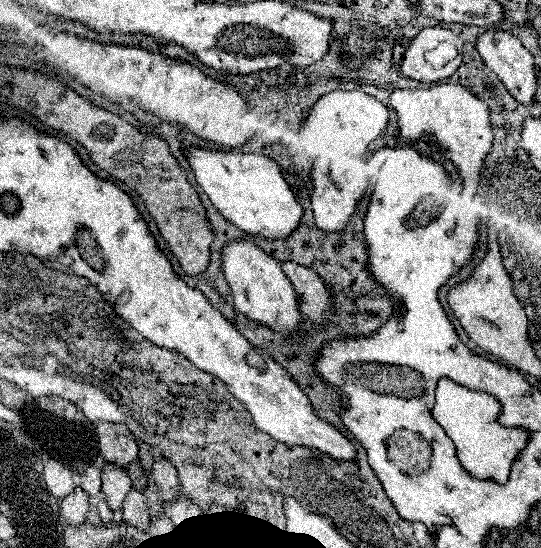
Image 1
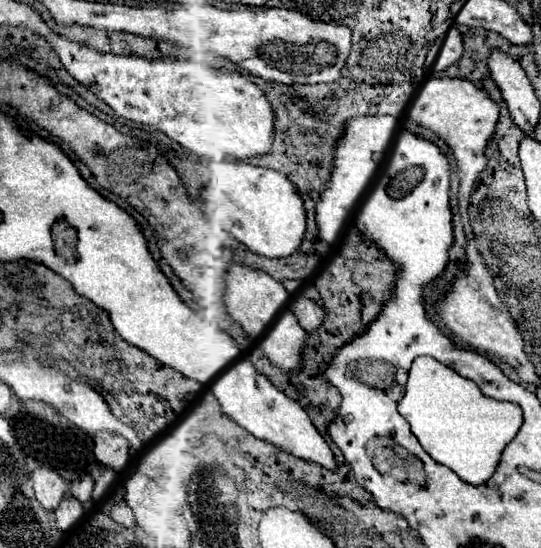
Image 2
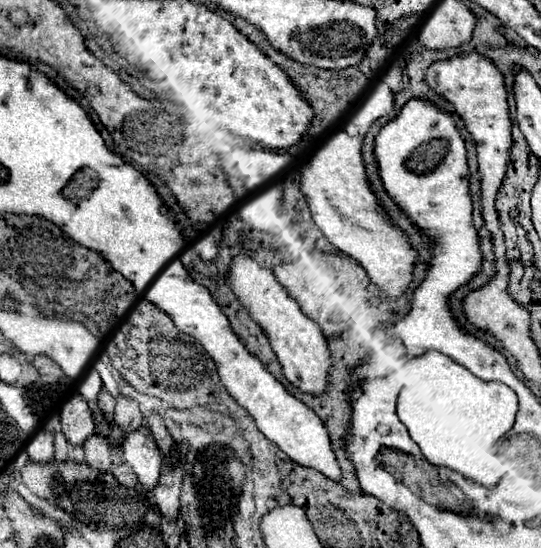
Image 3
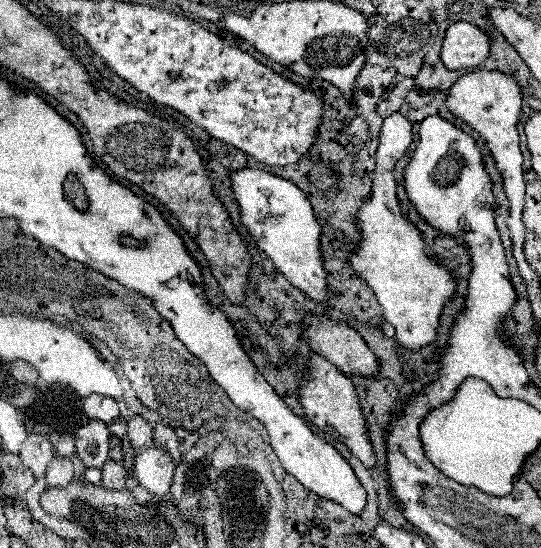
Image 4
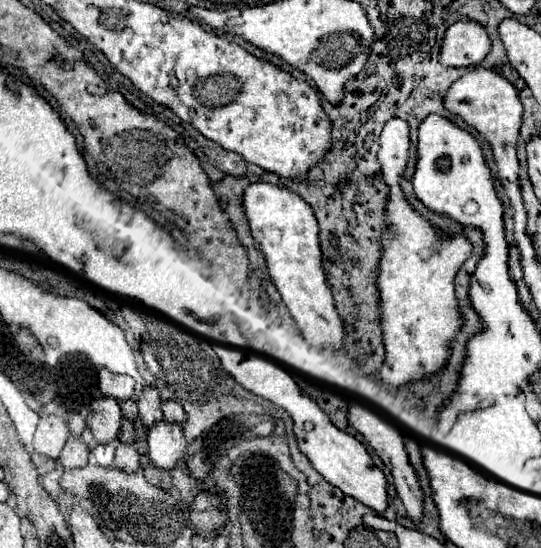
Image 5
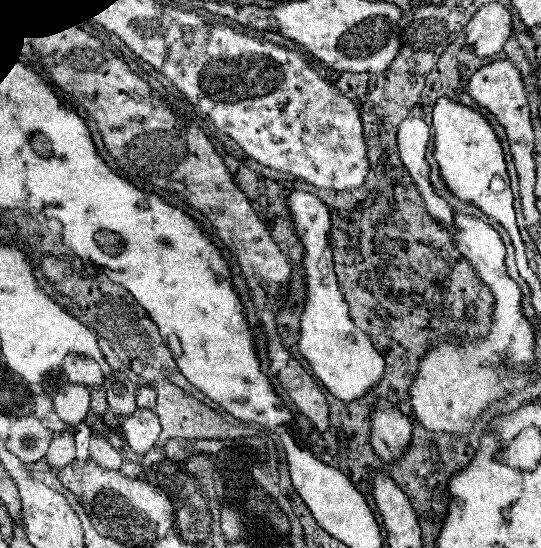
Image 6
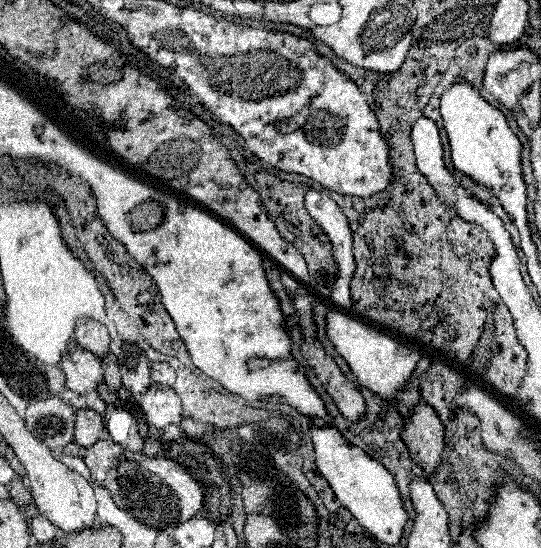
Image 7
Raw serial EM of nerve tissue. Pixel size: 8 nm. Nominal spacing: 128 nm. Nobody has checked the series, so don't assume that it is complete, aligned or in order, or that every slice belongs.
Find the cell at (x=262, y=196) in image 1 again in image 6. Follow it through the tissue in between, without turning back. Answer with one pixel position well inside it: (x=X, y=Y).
(x=341, y=355)

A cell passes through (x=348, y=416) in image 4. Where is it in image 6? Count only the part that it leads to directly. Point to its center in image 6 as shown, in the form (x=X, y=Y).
(x=404, y=529)

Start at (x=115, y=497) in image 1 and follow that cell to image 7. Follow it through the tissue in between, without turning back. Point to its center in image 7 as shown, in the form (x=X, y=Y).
(x=84, y=371)

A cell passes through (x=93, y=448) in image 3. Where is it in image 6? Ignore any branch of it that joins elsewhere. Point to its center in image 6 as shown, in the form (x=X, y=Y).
(x=105, y=454)

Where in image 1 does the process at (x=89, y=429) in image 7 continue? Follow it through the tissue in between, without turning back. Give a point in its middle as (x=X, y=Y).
(x=74, y=508)

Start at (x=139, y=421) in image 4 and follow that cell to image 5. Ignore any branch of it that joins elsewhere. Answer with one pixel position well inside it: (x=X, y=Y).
(x=149, y=403)

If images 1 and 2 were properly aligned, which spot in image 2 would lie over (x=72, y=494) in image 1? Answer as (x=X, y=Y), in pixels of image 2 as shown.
(x=65, y=515)

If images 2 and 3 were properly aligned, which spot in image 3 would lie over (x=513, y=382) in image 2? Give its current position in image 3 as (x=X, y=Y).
(x=503, y=374)

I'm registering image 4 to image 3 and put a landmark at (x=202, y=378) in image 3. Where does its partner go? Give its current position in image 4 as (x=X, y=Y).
(x=209, y=404)

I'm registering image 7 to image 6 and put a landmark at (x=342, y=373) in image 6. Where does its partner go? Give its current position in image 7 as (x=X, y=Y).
(x=365, y=350)

